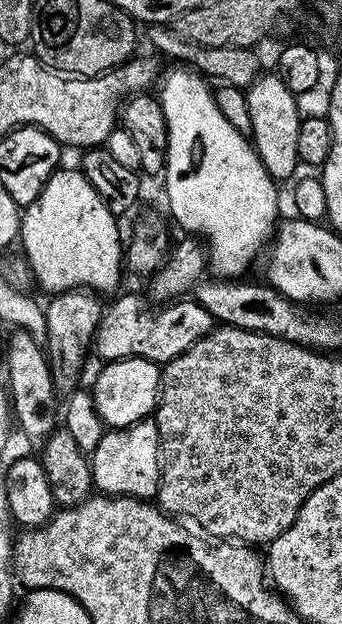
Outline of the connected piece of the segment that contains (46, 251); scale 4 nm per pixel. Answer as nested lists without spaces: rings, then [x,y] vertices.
[[[57,170],[47,185],[43,185],[37,200],[24,208],[19,232],[19,243],[25,246],[23,258],[29,265],[35,283],[46,287],[49,293],[69,291],[72,287],[83,287],[98,293],[116,292],[116,287],[121,283],[121,271],[123,272],[123,239],[121,243],[121,231],[117,228],[118,216],[110,213],[107,205],[103,205],[99,193],[95,193],[80,170],[65,170]]]

